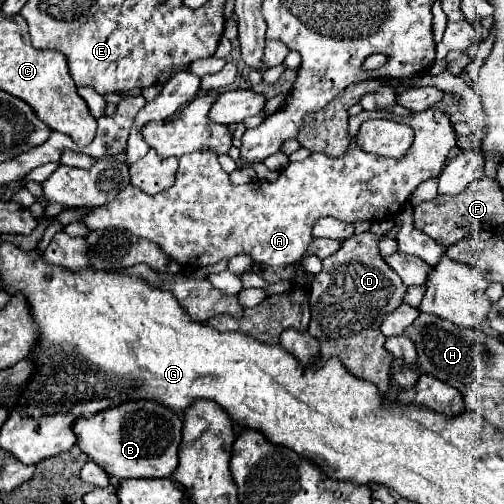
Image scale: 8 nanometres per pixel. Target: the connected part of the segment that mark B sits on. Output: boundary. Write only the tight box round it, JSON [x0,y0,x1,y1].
[73,400,181,480]

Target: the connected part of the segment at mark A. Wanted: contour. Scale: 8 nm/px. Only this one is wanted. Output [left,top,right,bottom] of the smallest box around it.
[83,108,457,268]

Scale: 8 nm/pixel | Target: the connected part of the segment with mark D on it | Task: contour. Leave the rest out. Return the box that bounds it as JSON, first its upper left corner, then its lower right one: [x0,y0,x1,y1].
[309,225,405,394]

